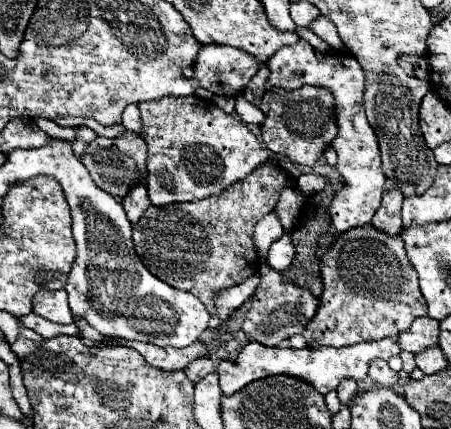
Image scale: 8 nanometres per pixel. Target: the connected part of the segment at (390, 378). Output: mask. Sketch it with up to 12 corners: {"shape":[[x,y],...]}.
{"shape":[[372,360],[368,376],[386,388],[394,388],[398,372],[386,360]]}

